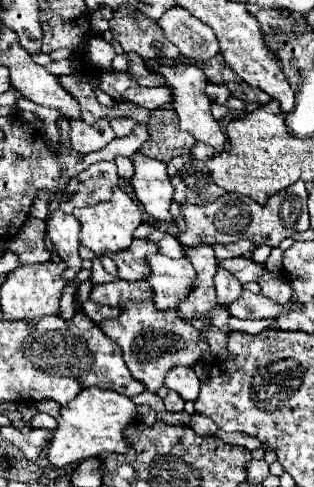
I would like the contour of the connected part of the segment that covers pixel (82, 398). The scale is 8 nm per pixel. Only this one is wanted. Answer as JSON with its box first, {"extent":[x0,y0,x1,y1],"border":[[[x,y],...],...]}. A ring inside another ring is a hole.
{"extent":[47,387,137,467],"border":[[[87,387],[73,401],[61,407],[57,417],[57,429],[49,437],[47,459],[53,467],[65,467],[75,461],[85,461],[89,457],[97,457],[101,451],[117,451],[127,449],[123,441],[123,429],[137,417],[137,405],[115,391]]]}

